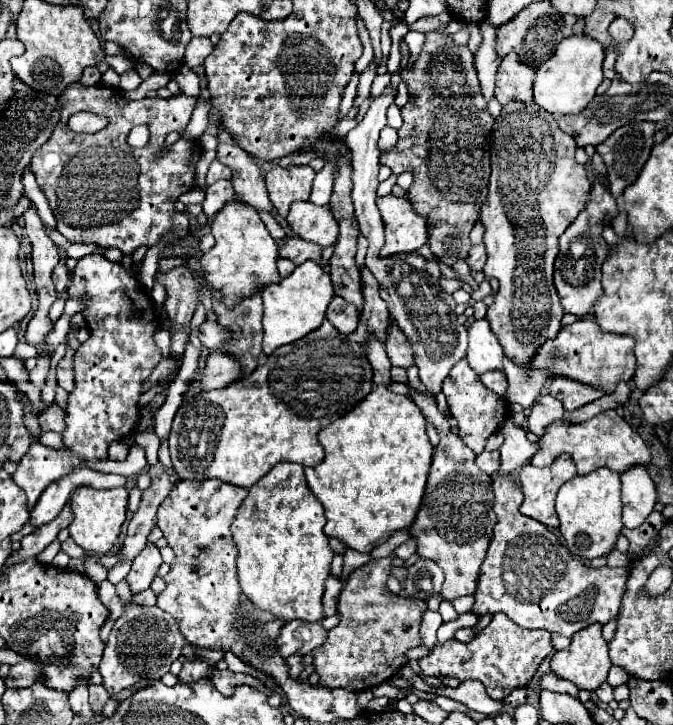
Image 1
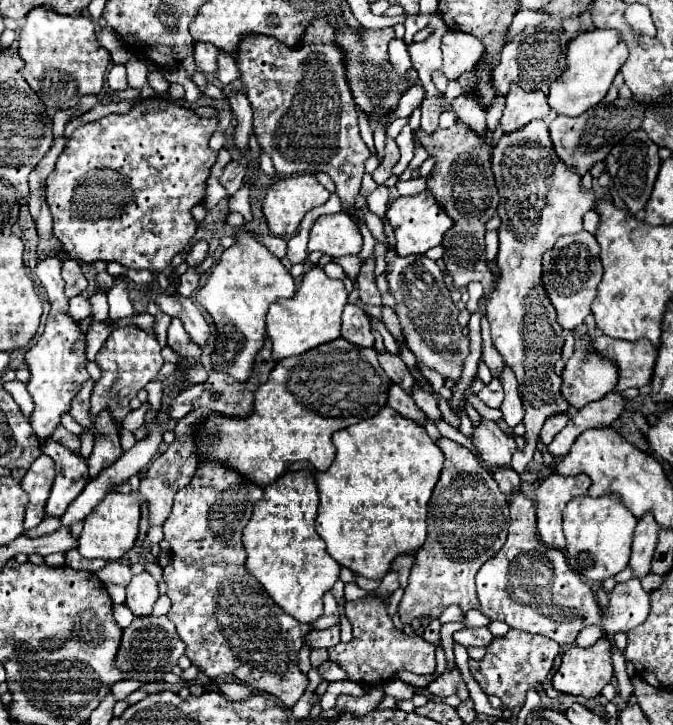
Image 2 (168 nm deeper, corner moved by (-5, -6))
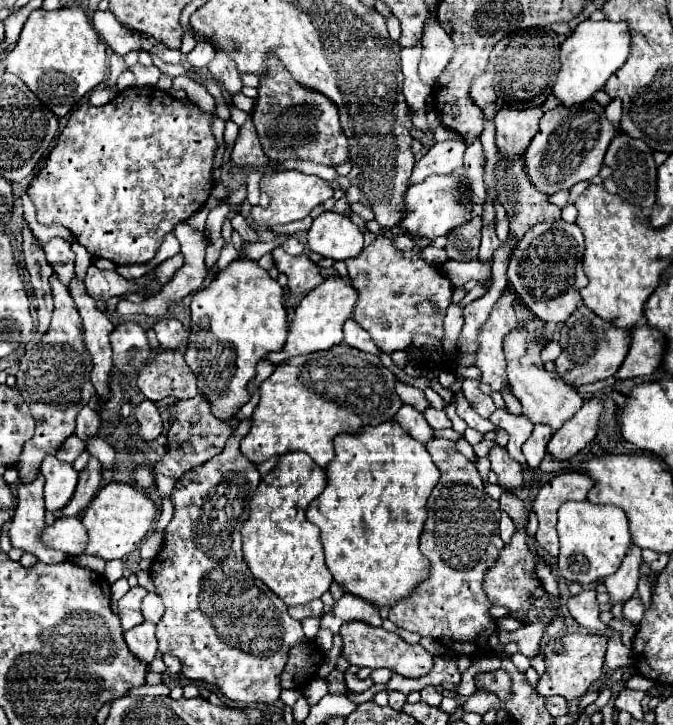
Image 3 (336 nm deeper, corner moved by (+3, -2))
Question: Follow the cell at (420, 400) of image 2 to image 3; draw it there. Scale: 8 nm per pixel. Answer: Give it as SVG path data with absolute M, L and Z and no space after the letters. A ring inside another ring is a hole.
M429 406L423 414L425 414L425 420L431 428L451 428L451 422L443 410L435 410L433 406Z

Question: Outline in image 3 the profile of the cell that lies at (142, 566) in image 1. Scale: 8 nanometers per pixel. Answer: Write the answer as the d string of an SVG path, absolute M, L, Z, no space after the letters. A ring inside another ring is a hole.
M133 586L133 588L117 602L117 606L119 606L117 614L119 614L119 618L121 618L123 630L129 630L129 628L133 628L133 626L137 626L137 624L143 622L141 600L145 598L145 594L147 594L147 590L145 590L143 586Z

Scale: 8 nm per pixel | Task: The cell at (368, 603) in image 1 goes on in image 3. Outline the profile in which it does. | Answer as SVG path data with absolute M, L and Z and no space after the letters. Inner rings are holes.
M351 620L341 626L339 634L343 636L343 650L341 656L355 666L369 666L369 668L391 668L395 674L407 676L407 678L421 678L429 674L433 666L433 656L421 646L421 644L407 644L397 634L387 632L385 628L375 628L361 620Z

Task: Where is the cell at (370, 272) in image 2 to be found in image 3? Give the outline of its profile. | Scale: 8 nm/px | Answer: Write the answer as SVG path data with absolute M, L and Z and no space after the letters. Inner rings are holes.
M377 236L363 252L345 262L353 288L359 292L353 318L363 326L379 350L391 354L395 350L405 350L411 346L415 334L431 334L437 340L443 340L443 312L451 304L453 286L445 274L429 266L419 252L397 252L387 238ZM431 298L441 306L439 316L421 316L417 314L417 302Z

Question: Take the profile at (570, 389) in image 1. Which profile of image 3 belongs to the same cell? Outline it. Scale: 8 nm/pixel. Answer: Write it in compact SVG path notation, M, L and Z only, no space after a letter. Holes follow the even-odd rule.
M581 302L577 310L565 320L559 332L559 344L561 344L561 356L555 360L555 366L557 366L555 370L567 386L577 388L577 386L611 378L619 370L627 354L629 342L627 342L627 330L611 326L609 322L603 322Z

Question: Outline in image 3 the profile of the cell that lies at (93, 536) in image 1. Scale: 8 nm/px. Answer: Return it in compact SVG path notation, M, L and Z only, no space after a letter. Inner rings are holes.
M109 482L97 492L97 496L83 510L81 522L87 528L89 536L85 554L99 556L103 560L115 560L131 554L147 534L153 518L155 518L155 504L145 492L135 490L133 486L123 482Z

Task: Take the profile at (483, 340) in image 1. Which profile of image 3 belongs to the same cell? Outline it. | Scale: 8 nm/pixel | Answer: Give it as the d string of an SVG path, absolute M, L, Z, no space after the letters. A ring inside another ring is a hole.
M499 408L499 410L495 410L495 412L489 416L489 420L491 420L495 426L503 428L503 430L509 434L509 444L507 444L509 454L511 454L517 462L521 462L523 468L527 468L527 462L525 462L525 458L523 458L523 454L521 454L523 442L525 442L525 440L531 436L531 432L533 432L533 426L527 422L527 418L515 416L515 414L511 414L507 408Z

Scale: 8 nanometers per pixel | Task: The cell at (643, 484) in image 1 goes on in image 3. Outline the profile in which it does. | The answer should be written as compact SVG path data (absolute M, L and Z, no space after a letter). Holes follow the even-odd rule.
M631 544L619 570L605 578L605 586L607 586L607 592L609 592L613 602L625 602L635 594L637 582L641 576L641 564L643 564L641 552L643 550L639 546Z

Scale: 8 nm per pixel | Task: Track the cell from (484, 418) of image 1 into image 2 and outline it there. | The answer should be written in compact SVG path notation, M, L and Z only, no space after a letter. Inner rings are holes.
M481 420L481 426L475 428L471 440L479 448L481 458L495 466L509 466L511 456L517 450L515 438L503 434L495 422L487 420Z

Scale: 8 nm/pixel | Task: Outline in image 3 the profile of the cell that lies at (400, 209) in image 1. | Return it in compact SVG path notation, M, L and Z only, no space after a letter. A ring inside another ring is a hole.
M455 174L449 176L429 176L421 184L409 186L403 196L403 220L399 226L405 230L405 234L413 240L427 238L433 240L437 236L445 236L449 230L461 226L469 220L471 212L459 204L457 200L457 186L461 186L461 178Z

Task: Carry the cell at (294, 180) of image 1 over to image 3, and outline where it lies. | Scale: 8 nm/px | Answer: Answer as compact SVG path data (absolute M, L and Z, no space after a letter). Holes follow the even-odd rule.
M277 170L273 174L263 174L259 180L259 188L263 194L269 196L269 206L253 206L251 208L251 218L255 220L255 224L259 224L261 228L273 228L273 226L281 226L281 224L289 224L295 220L305 218L315 206L323 204L325 200L329 200L333 196L333 186L317 176L307 176L303 172L297 170Z

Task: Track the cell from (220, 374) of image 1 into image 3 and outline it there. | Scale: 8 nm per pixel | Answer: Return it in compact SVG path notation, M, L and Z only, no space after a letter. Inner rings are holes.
M143 400L137 406L135 412L137 420L139 420L139 436L143 440L155 440L161 432L163 432L163 418L161 418L161 408L153 402L153 400Z

